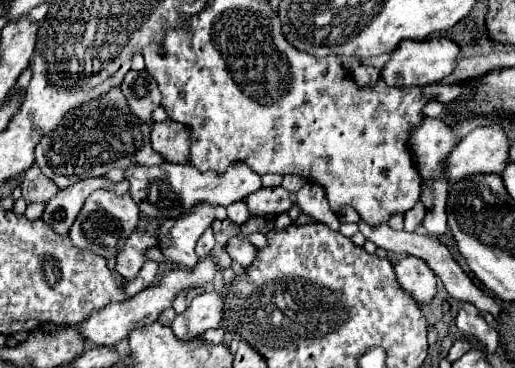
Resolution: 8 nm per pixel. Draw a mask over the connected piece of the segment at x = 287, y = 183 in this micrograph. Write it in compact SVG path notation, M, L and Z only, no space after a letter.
M289 174L289 176L283 176L283 182L281 182L281 186L285 188L285 190L289 190L291 194L295 194L295 192L299 192L299 188L303 186L303 178L301 176L295 176L295 174Z

